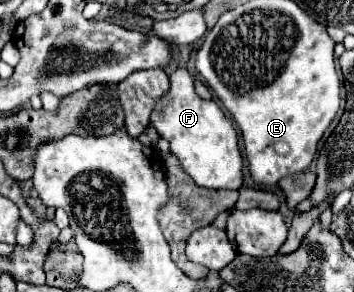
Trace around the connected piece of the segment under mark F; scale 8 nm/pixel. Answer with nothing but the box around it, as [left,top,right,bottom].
[151,69,243,189]

